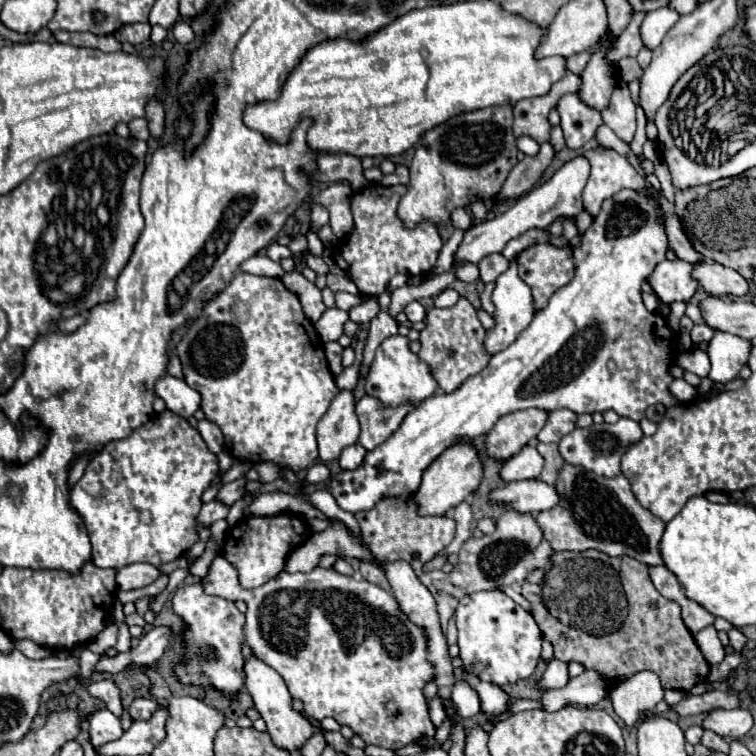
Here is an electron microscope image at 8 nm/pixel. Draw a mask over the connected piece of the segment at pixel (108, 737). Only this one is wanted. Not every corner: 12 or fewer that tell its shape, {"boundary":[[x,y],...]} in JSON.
{"boundary":[[99,710],[89,720],[89,736],[95,748],[119,740],[119,718]]}

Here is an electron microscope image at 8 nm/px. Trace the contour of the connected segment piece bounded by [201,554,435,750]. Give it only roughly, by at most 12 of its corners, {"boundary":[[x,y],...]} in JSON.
{"boundary":[[335,570],[255,590],[245,642],[311,720],[389,750],[433,736],[427,632]]}

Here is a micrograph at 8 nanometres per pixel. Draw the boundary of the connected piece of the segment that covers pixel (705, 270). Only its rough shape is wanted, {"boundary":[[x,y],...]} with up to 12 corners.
{"boundary":[[717,262],[693,266],[711,296],[745,296],[749,282]]}

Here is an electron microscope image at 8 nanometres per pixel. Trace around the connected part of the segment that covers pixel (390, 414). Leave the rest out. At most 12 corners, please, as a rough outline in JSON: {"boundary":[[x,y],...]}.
{"boundary":[[363,396],[355,410],[361,424],[359,444],[381,446],[397,432],[413,402],[383,406]]}

